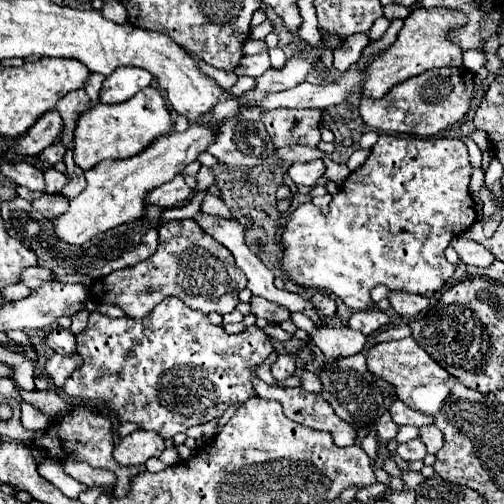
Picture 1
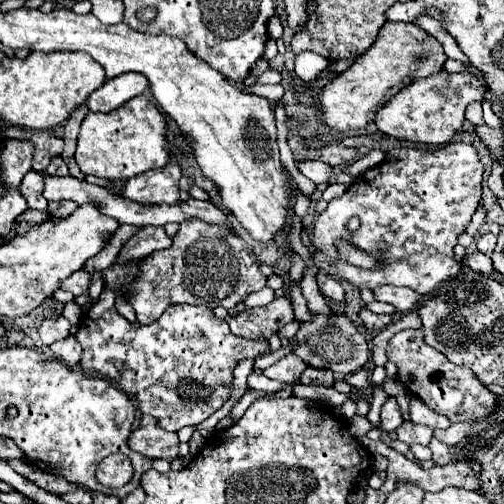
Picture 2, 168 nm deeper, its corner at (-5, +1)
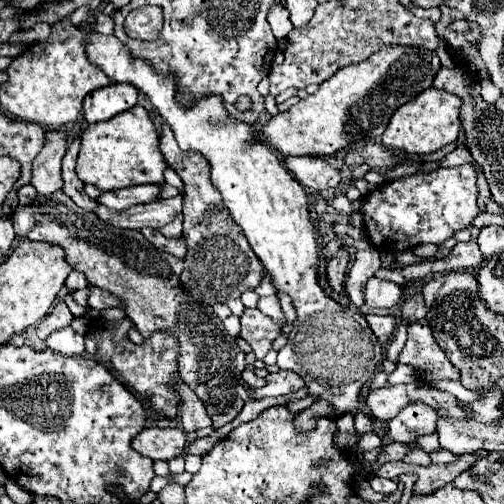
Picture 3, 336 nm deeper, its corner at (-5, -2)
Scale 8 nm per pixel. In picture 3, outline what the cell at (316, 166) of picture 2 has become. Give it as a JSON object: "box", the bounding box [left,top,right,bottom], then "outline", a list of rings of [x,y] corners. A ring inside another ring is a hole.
{"box":[285,156,341,192],"outline":[[[287,156],[285,166],[297,178],[297,182],[309,188],[311,192],[323,192],[323,190],[335,188],[341,182],[339,170],[335,170],[321,158]]]}

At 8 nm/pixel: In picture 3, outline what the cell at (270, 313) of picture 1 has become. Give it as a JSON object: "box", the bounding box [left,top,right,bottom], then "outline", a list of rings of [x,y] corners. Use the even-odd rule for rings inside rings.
{"box":[241,308,281,360],"outline":[[[245,308],[241,316],[241,338],[249,342],[255,352],[255,358],[261,360],[269,350],[273,340],[281,334],[281,326],[273,322],[271,316],[263,314],[261,310]]]}

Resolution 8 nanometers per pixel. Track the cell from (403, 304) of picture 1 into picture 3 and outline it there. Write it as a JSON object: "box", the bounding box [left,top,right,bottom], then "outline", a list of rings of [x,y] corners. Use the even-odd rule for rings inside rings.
{"box":[365,278,403,308],"outline":[[[371,278],[365,284],[365,304],[369,308],[393,308],[403,300],[403,288],[399,284]]]}

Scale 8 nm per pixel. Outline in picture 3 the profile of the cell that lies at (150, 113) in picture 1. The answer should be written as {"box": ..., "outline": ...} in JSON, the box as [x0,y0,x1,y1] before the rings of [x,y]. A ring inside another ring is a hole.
{"box":[77,106,167,190],"outline":[[[143,106],[113,116],[113,120],[89,124],[81,134],[81,150],[77,158],[77,176],[81,182],[95,184],[99,190],[119,190],[135,184],[163,182],[167,162],[159,150],[159,134]]]}

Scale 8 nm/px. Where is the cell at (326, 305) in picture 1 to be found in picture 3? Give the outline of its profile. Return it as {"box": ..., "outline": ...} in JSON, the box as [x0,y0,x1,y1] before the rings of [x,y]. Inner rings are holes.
{"box":[327,248,349,294],"outline":[[[341,248],[333,258],[327,260],[327,280],[329,280],[329,286],[331,286],[337,294],[343,292],[343,282],[345,282],[347,264],[349,264],[349,252],[347,252],[345,248]]]}

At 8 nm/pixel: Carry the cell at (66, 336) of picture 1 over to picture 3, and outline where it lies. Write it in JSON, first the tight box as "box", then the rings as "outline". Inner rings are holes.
{"box":[37,302,73,340],"outline":[[[59,302],[59,304],[39,322],[39,326],[37,326],[37,336],[39,336],[41,340],[47,340],[49,334],[53,334],[53,332],[57,332],[57,330],[61,330],[61,328],[67,328],[67,326],[71,324],[71,320],[73,320],[73,314],[71,314],[69,308],[65,306],[65,302]]]}

